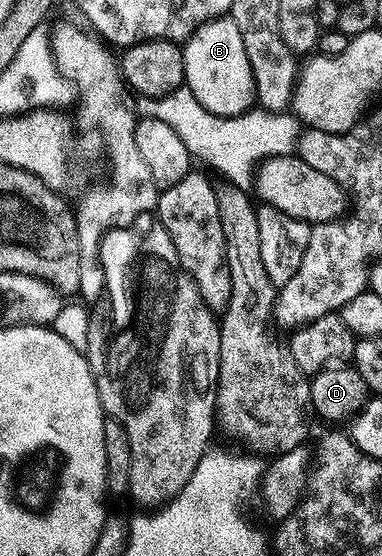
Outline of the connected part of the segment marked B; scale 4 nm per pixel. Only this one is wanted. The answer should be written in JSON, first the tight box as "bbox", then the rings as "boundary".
{"bbox":[183,16,255,116],"boundary":[[[230,16],[204,23],[188,37],[183,50],[185,87],[204,109],[219,116],[240,116],[255,105],[253,71],[250,70],[242,34]]]}

